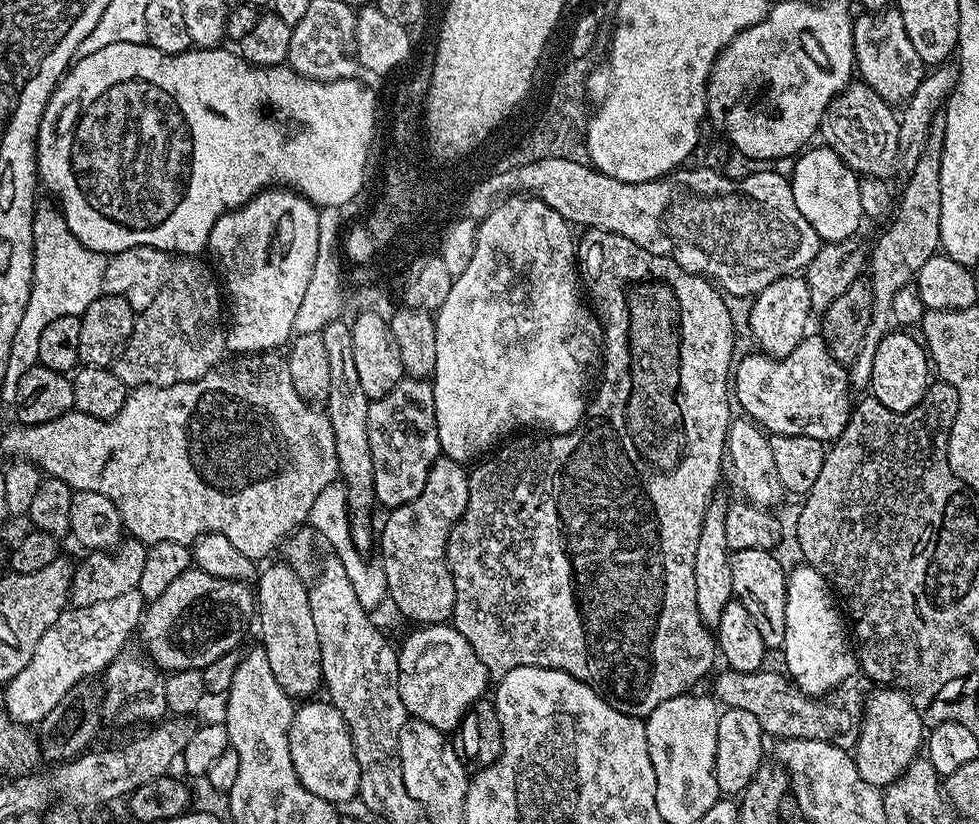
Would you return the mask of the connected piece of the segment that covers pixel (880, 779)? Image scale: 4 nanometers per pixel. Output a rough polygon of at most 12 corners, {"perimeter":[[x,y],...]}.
{"perimeter":[[908,695],[864,702],[858,774],[887,788],[921,755],[926,729]]}

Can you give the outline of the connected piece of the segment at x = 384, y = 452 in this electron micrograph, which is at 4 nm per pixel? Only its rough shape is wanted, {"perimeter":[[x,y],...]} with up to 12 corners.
{"perimeter":[[431,379],[368,405],[372,495],[422,494],[442,455]]}

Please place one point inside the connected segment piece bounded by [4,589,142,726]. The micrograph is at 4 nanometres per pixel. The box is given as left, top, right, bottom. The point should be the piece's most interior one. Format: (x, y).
(83, 641)

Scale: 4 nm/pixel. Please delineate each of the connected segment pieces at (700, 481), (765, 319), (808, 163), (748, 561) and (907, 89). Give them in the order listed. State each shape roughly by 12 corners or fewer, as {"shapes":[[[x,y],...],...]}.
{"shapes":[[[590,228],[574,430],[509,439],[448,539],[489,677],[647,718],[718,660],[694,553],[732,312]],[[803,275],[756,293],[748,328],[781,360],[803,342],[812,308]],[[809,147],[790,173],[794,202],[821,241],[865,219],[857,173]],[[766,550],[731,553],[732,594],[765,649],[786,638],[786,568]],[[895,6],[855,17],[855,71],[903,105],[926,75]]]}

